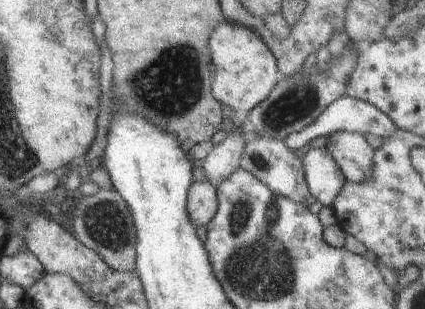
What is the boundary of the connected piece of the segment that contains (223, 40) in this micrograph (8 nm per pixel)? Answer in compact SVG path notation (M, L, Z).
M226 21L211 31L209 50L217 68L211 93L217 101L231 107L238 115L242 116L255 109L271 93L271 89L279 85L278 62L259 33Z

